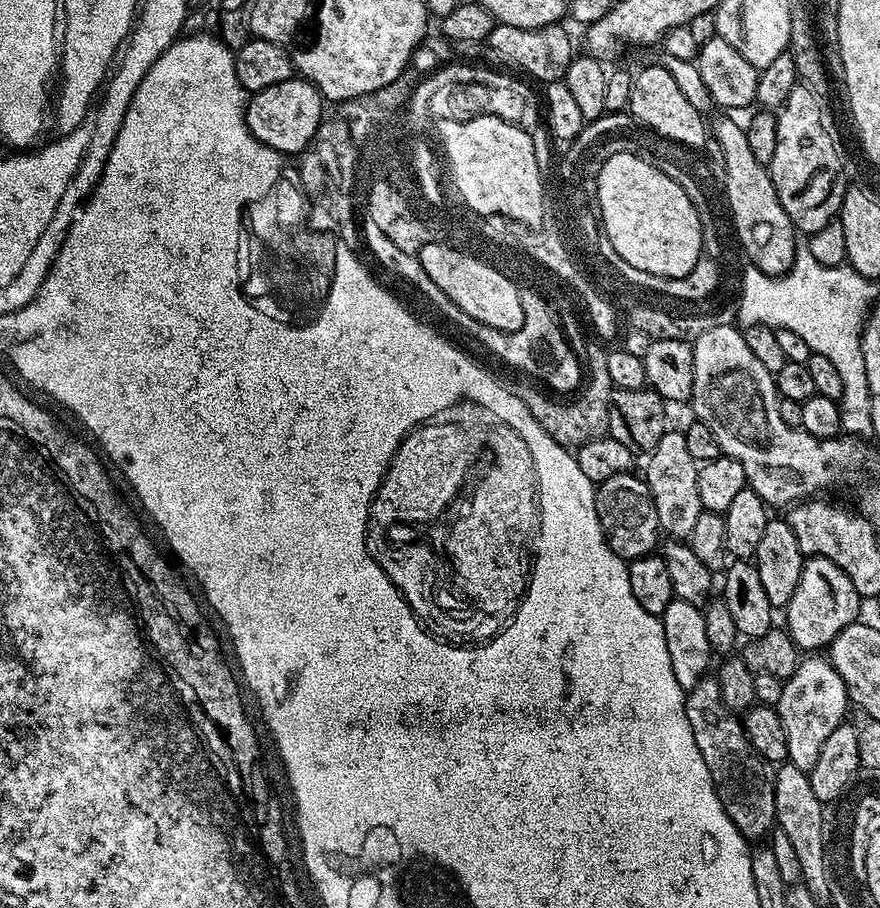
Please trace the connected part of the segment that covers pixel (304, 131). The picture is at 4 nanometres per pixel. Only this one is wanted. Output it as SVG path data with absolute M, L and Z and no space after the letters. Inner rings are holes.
M293 78L251 93L244 110L244 120L250 134L266 146L282 154L300 154L316 136L321 121L325 119L326 101L313 84L303 78Z

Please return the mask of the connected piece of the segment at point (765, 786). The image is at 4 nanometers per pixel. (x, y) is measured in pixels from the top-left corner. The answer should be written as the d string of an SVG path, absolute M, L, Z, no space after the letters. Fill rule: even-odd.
M706 674L687 691L685 704L695 741L711 772L727 816L746 840L755 842L758 838L765 839L776 824L775 765L758 754L745 734L743 721L721 698L719 682L713 675Z

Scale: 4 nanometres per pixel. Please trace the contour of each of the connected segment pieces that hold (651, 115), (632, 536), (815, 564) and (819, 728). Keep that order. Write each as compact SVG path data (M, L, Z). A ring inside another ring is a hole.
M659 63L635 73L627 111L645 129L653 128L660 138L683 145L688 150L703 149L710 139L705 117L698 110L694 110L694 106L690 106L690 101L682 95L678 82L674 82L674 74L670 74L670 70L666 70Z
M632 472L614 474L596 485L596 513L608 544L625 562L651 556L657 551L656 535L661 535L654 498L644 478Z
M813 556L805 559L802 578L798 578L798 590L794 590L794 598L790 598L788 603L786 631L801 650L827 649L844 627L858 620L860 604L862 598L854 590L854 582L850 582L847 574L830 562L830 558Z
M812 654L801 659L794 674L783 681L782 698L778 707L782 722L786 726L786 746L788 760L798 770L806 773L812 771L814 762L818 762L818 754L822 754L822 746L826 746L826 738L834 734L840 724L845 723L844 716L850 709L847 686L828 658L820 654Z

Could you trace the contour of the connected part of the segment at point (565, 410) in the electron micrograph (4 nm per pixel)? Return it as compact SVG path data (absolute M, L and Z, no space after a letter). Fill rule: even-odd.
M598 354L593 358L592 377L590 375L587 377L582 388L584 393L577 400L570 400L574 398L551 400L552 396L547 391L539 392L540 388L535 383L528 382L508 377L503 381L510 394L514 394L516 398L520 398L522 402L526 403L530 414L533 414L534 418L538 418L538 426L542 426L542 430L546 430L546 434L550 434L550 438L554 438L554 442L558 442L566 449L575 450L581 444L585 444L587 440L593 440L595 436L609 435L608 412L612 408L611 394L614 385L610 373L606 371L606 355Z

